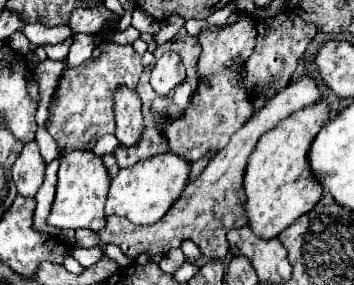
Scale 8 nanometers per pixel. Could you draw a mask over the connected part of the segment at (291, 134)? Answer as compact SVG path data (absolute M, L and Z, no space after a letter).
M318 102L314 106L302 108L282 120L274 130L266 132L256 150L252 152L246 172L244 172L244 216L248 220L250 230L264 240L276 238L284 228L288 228L296 218L310 212L322 196L320 184L312 178L306 162L308 148L322 128L328 122L326 104Z

